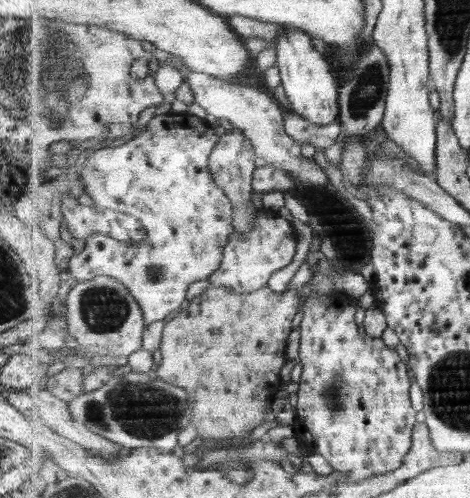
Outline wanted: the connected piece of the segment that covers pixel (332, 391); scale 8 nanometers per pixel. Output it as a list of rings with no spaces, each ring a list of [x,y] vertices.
[[[314,290],[314,294],[311,294],[311,297],[304,298],[302,304],[301,311],[304,317],[299,326],[300,345],[298,357],[302,365],[302,373],[299,380],[299,391],[297,392],[298,402],[297,409],[295,410],[297,426],[295,426],[295,430],[304,433],[297,434],[297,438],[305,443],[311,452],[322,455],[333,468],[334,472],[341,473],[342,476],[345,476],[351,482],[397,470],[404,464],[405,455],[412,450],[413,433],[418,423],[417,410],[411,406],[411,398],[409,398],[411,380],[409,380],[409,374],[407,374],[407,364],[403,362],[403,358],[397,354],[395,349],[386,345],[386,342],[382,338],[377,338],[377,340],[371,336],[363,338],[359,334],[357,324],[355,324],[355,304],[351,304],[353,302],[352,297],[343,296],[343,293],[339,292],[339,296],[335,293],[335,296],[331,300],[323,300],[323,298],[325,298],[325,294]]]

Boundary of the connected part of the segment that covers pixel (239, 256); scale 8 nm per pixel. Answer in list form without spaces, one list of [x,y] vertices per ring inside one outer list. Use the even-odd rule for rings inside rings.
[[[261,209],[254,220],[253,232],[234,232],[224,248],[222,265],[209,278],[210,284],[218,284],[235,292],[255,292],[268,286],[272,274],[292,266],[297,254],[297,238],[292,222]]]

